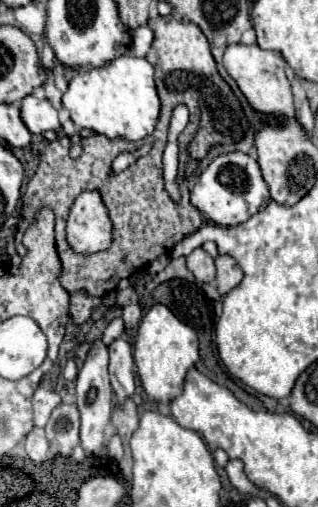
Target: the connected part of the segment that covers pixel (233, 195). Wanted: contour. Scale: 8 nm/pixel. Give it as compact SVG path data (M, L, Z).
M232 152L218 156L198 178L198 184L190 192L190 202L210 220L220 226L236 226L246 222L258 210L270 202L268 184L262 178L258 162L248 154Z

